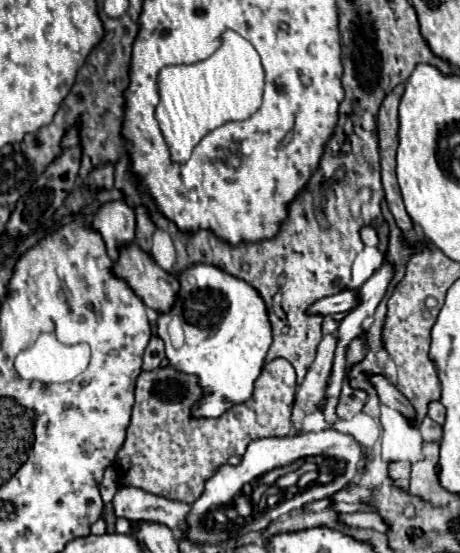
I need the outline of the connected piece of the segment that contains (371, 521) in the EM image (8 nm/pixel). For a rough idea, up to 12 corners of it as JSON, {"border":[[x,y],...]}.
{"border":[[342,513],[348,527],[370,527],[388,533],[388,523],[376,513]]}

